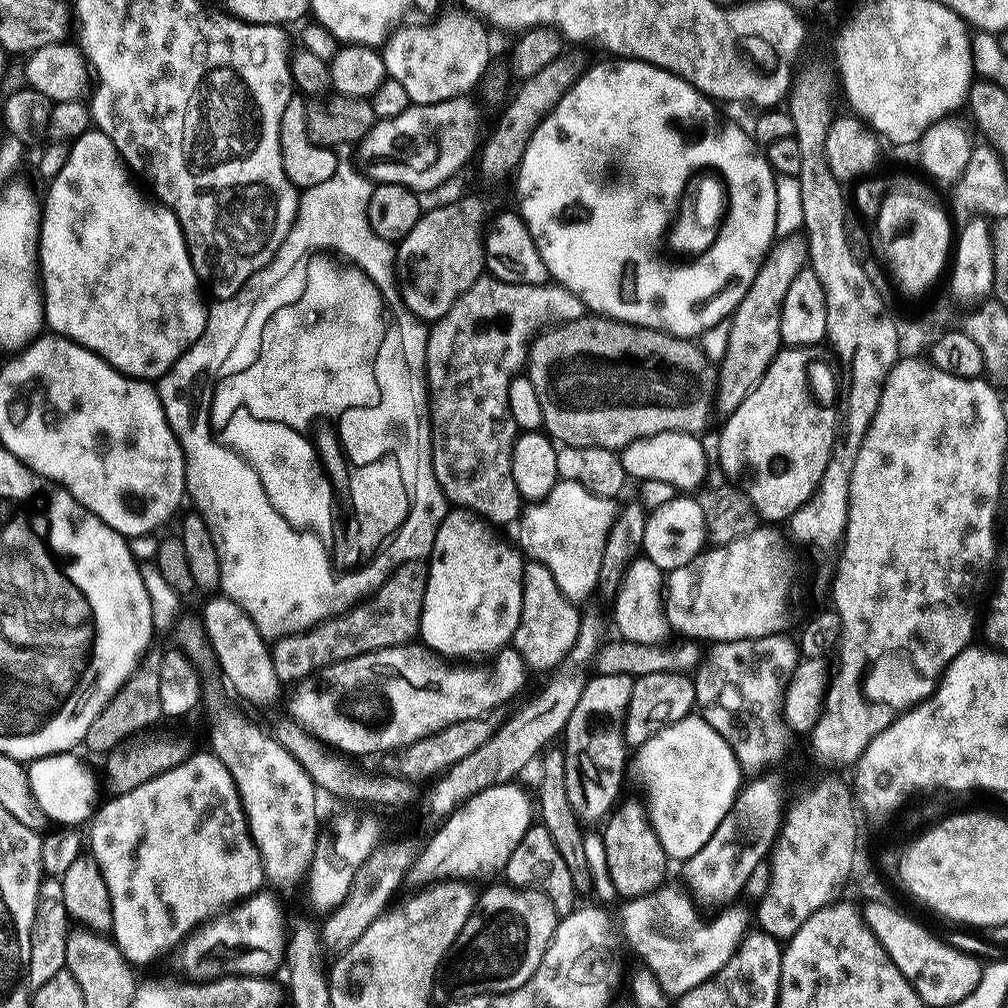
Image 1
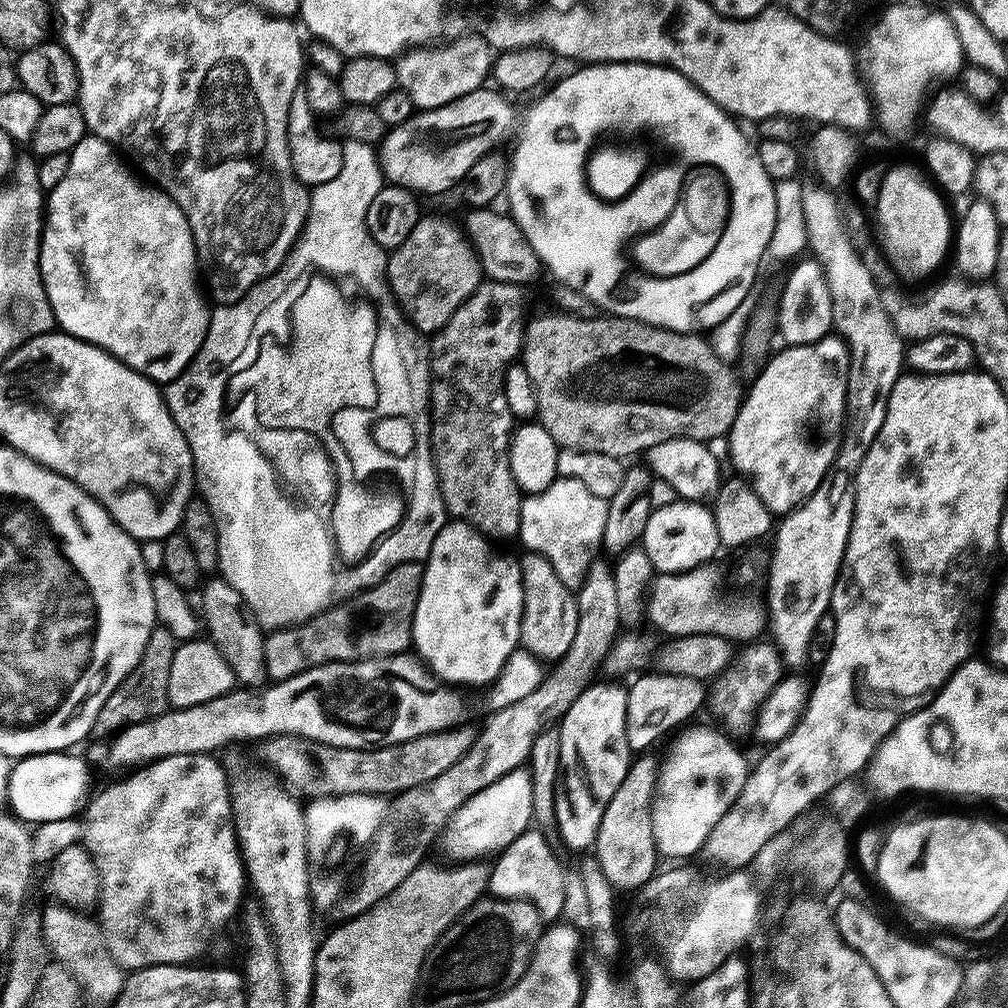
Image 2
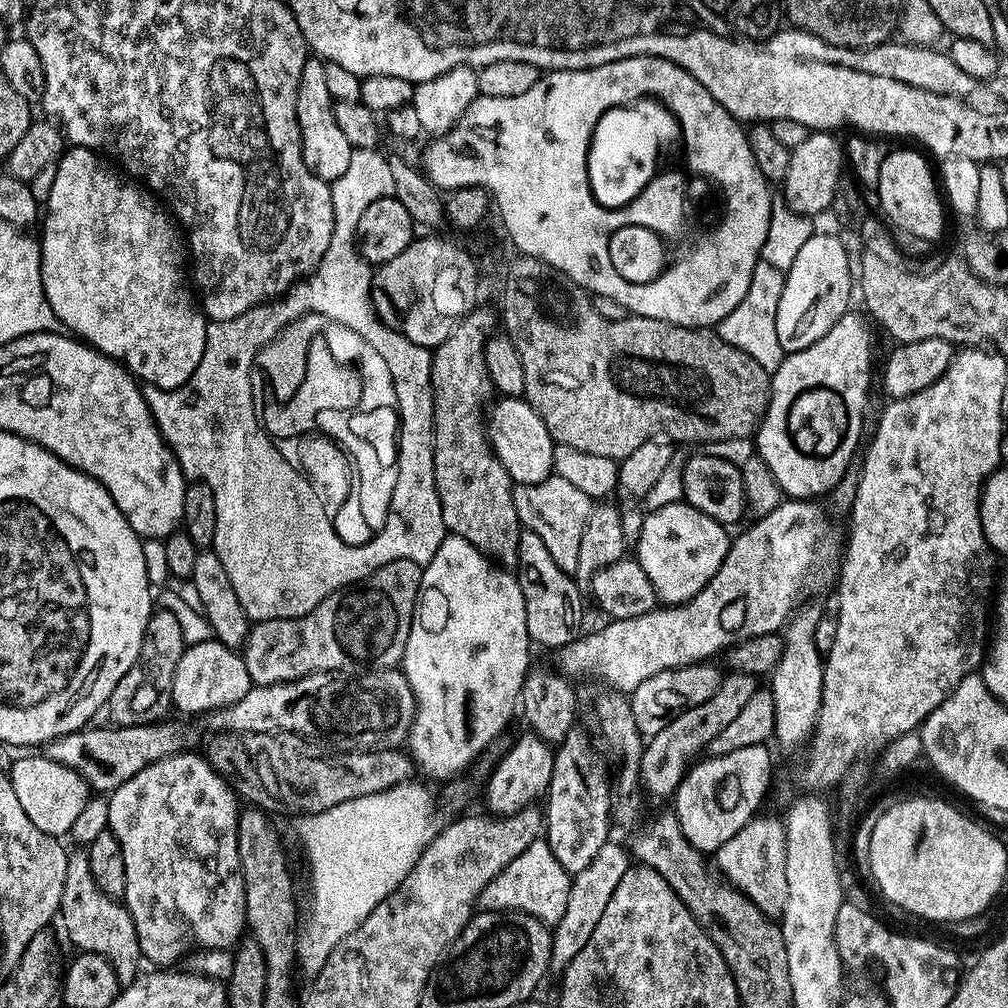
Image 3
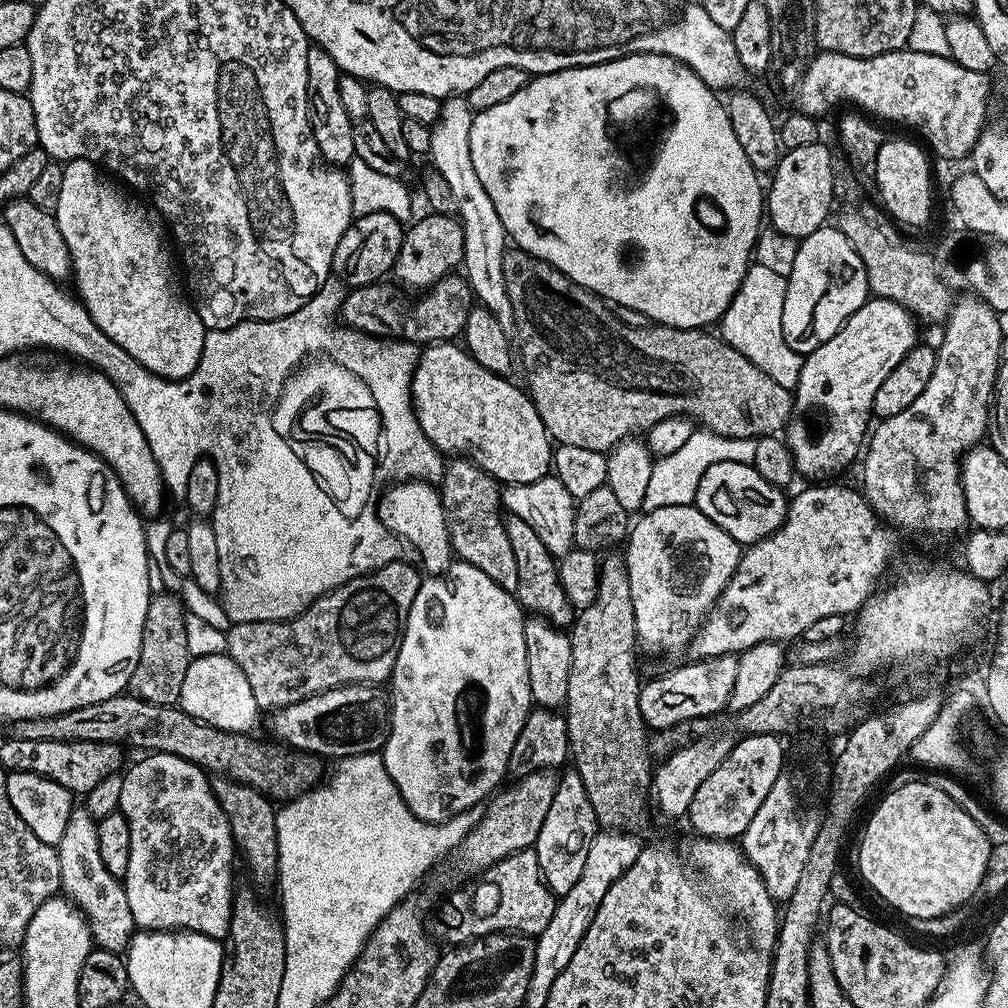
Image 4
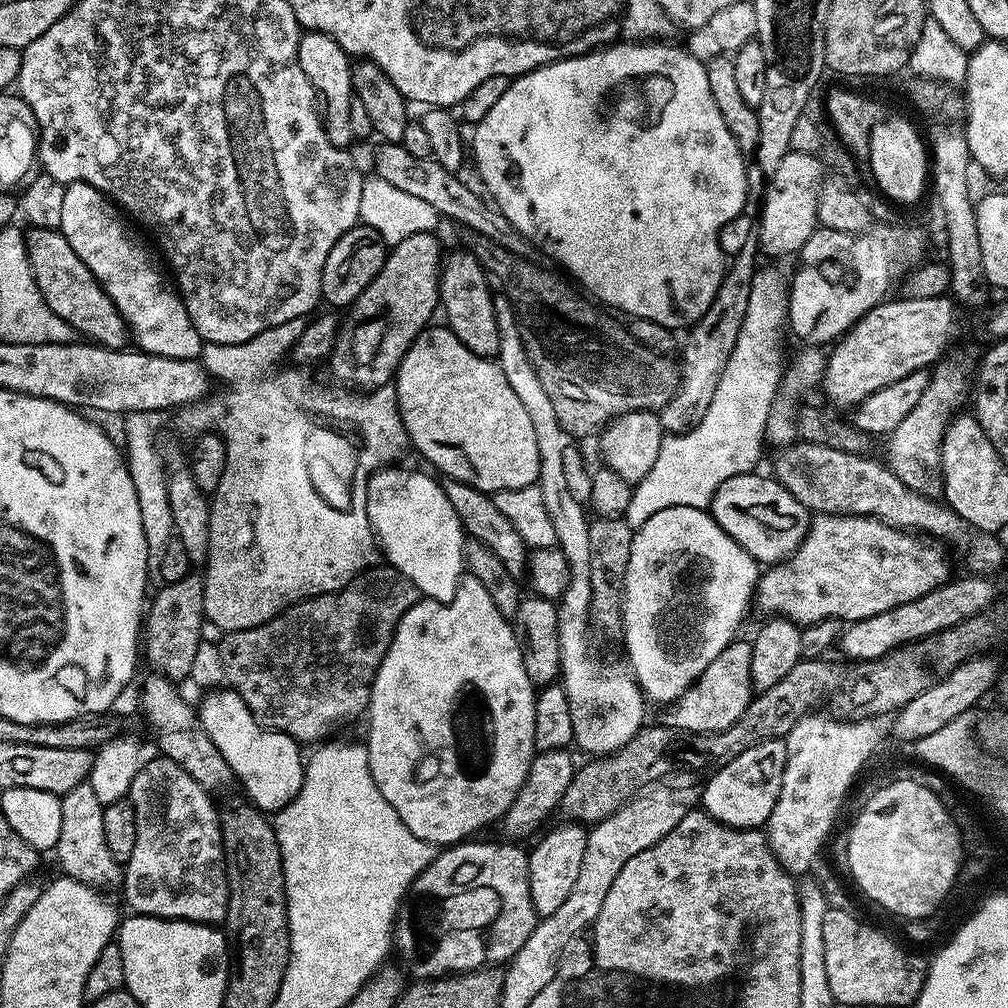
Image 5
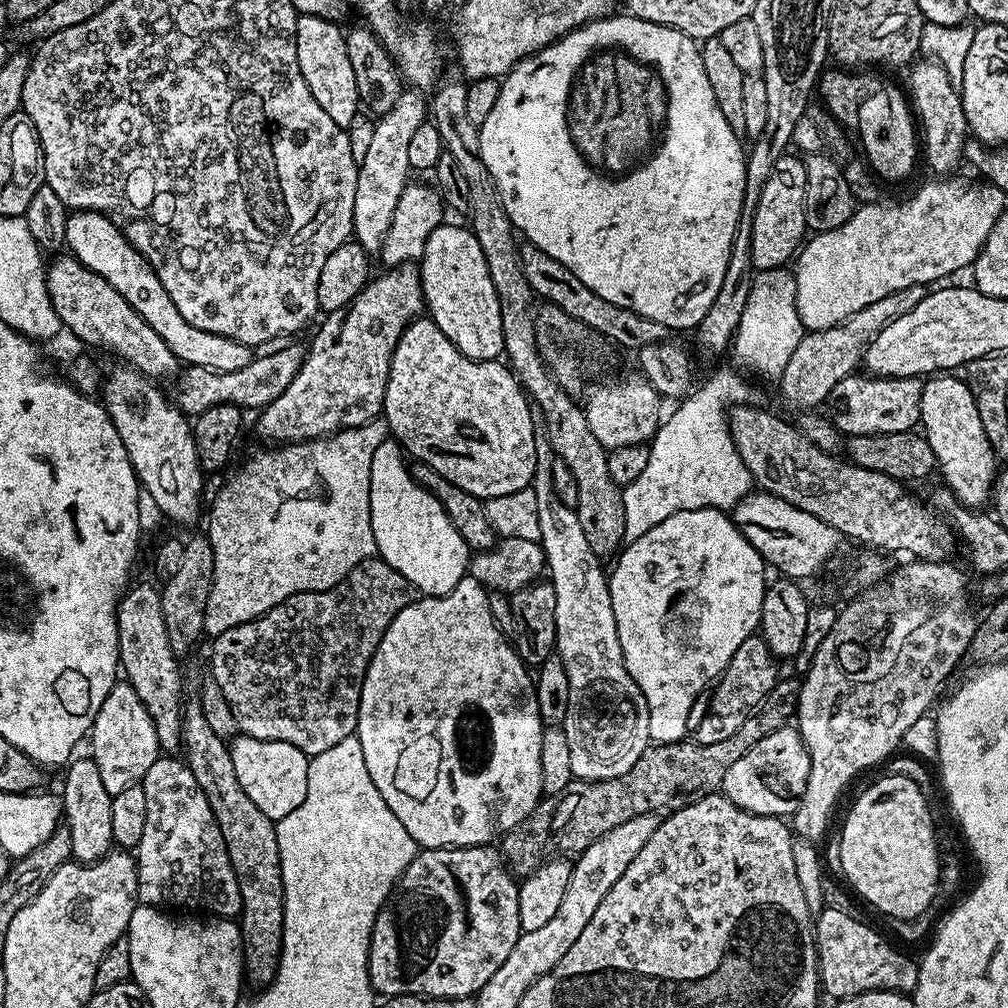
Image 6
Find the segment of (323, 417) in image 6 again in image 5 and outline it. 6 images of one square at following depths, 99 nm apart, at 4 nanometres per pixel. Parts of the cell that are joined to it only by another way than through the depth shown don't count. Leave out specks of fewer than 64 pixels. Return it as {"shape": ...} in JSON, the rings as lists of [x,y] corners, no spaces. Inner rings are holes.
{"shape":[[[424,230],[428,232],[412,232],[409,236],[404,236],[389,251],[386,262],[382,266],[382,270],[378,270],[378,274],[374,278],[374,282],[370,282],[370,286],[366,286],[366,290],[362,294],[358,294],[358,298],[347,309],[345,320],[341,319],[338,324],[336,334],[336,343],[330,353],[330,361],[332,360],[332,376],[336,380],[341,380],[344,384],[353,384],[356,390],[375,390],[385,387],[395,377],[396,368],[402,362],[402,358],[406,354],[406,350],[411,346],[416,337],[433,323],[432,315],[437,315],[440,303],[440,269],[442,267],[442,252],[440,256],[440,240],[432,233],[432,230]]]}

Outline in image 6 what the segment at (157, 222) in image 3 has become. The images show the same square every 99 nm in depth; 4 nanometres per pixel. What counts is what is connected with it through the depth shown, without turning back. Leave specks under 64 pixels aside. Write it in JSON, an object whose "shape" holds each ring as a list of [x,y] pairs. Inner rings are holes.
{"shape":[[[73,211],[66,222],[65,245],[71,255],[81,260],[91,272],[106,278],[106,282],[110,282],[110,286],[114,286],[114,290],[118,290],[118,294],[130,302],[132,309],[143,320],[150,322],[150,326],[154,326],[158,338],[170,346],[177,361],[194,368],[233,372],[254,359],[253,349],[249,345],[190,326],[190,322],[178,314],[178,306],[174,306],[170,294],[166,294],[166,286],[162,286],[158,274],[148,265],[148,259],[128,243],[128,239],[122,235],[118,226],[114,226],[110,217],[101,212]]]}

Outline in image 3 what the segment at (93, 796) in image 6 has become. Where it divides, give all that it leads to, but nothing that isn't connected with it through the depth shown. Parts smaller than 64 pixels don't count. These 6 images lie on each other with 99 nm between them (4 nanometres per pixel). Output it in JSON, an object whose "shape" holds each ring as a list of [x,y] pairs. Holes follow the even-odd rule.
{"shape":[[[74,850],[68,852],[68,861],[66,862],[66,882],[62,884],[62,902],[58,913],[59,923],[64,923],[64,932],[68,935],[70,943],[80,952],[89,952],[110,962],[118,982],[123,986],[132,983],[136,979],[138,972],[136,968],[142,964],[140,947],[138,946],[138,936],[134,930],[134,918],[130,918],[128,907],[115,896],[108,896],[100,889],[98,882],[94,882],[94,874],[90,874],[90,858],[87,851]]]}

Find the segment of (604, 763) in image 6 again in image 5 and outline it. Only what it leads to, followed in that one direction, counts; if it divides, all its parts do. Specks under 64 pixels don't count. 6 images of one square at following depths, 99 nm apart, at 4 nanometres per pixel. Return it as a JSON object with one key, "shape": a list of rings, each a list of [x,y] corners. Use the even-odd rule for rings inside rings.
{"shape":[[[500,294],[493,299],[492,305],[498,322],[498,354],[494,359],[502,374],[506,374],[506,382],[510,382],[514,394],[521,400],[522,407],[534,426],[534,438],[538,441],[538,487],[542,492],[542,502],[546,502],[546,514],[550,514],[550,522],[554,524],[556,544],[568,563],[568,584],[559,598],[556,613],[560,643],[560,676],[566,702],[570,702],[572,738],[575,747],[589,752],[589,757],[603,758],[619,752],[626,746],[626,742],[630,742],[630,738],[634,738],[634,734],[638,734],[641,728],[645,727],[646,697],[641,692],[639,683],[627,671],[619,672],[614,665],[600,660],[595,646],[592,645],[588,529],[590,516],[585,505],[578,503],[566,487],[562,454],[569,448],[570,440],[558,422],[558,414],[554,414],[554,405],[546,395],[542,381],[539,380],[538,374],[534,374],[534,366],[522,342],[520,321],[516,311],[512,309],[511,302],[507,296]]]}

